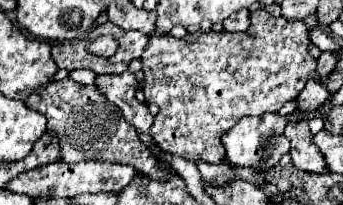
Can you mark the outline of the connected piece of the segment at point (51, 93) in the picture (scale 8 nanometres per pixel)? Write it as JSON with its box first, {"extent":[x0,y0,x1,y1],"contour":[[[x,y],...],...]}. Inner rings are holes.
{"extent":[26,79,176,181],"contour":[[[72,79],[54,81],[48,83],[44,91],[34,91],[26,99],[26,105],[48,119],[48,131],[60,135],[60,147],[64,151],[62,161],[66,163],[80,163],[88,159],[126,163],[132,165],[138,173],[156,181],[168,181],[172,175],[176,175],[172,169],[158,167],[158,161],[138,139],[136,129],[120,115],[120,109],[102,97],[92,85],[78,85]]]}

